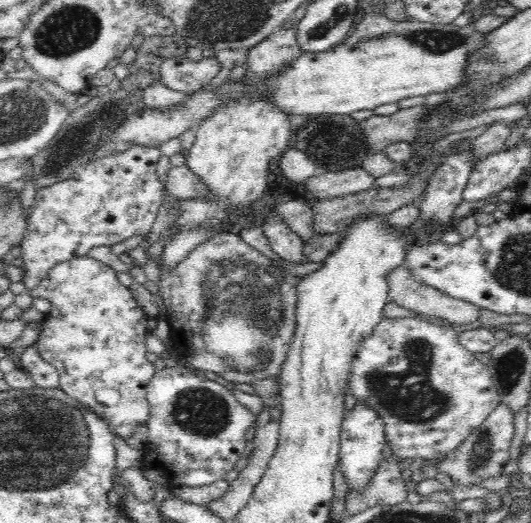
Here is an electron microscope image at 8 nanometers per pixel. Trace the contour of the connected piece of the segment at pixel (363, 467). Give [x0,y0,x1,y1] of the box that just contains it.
[338,402,385,492]

